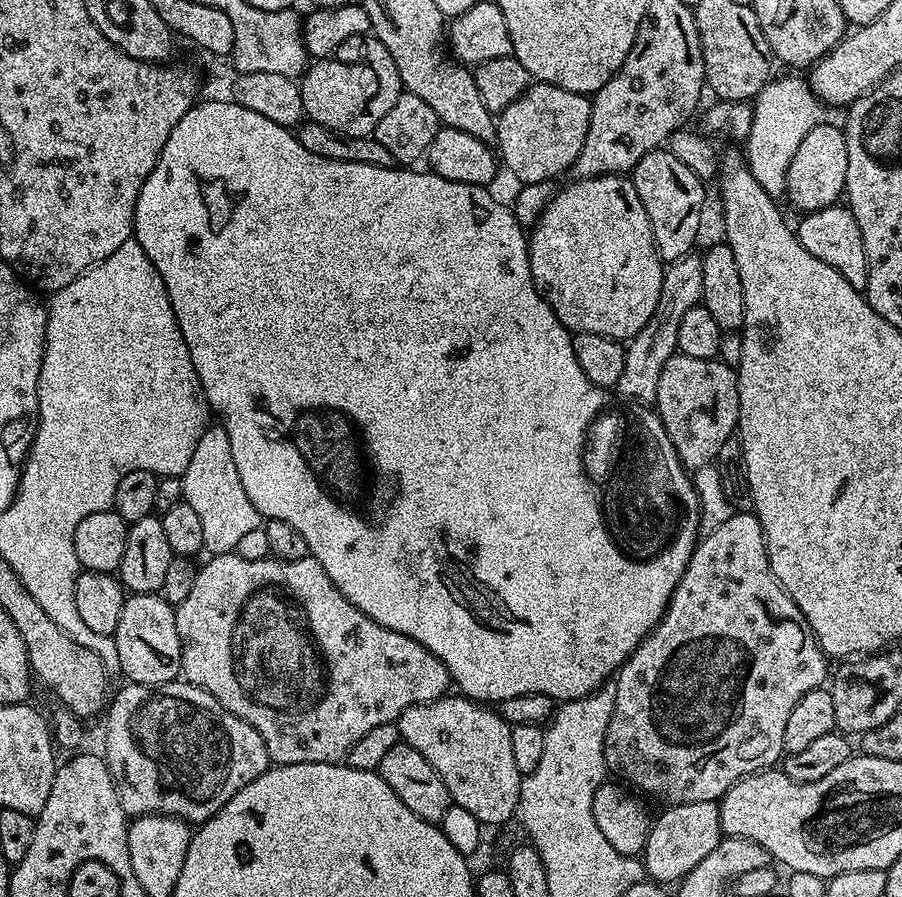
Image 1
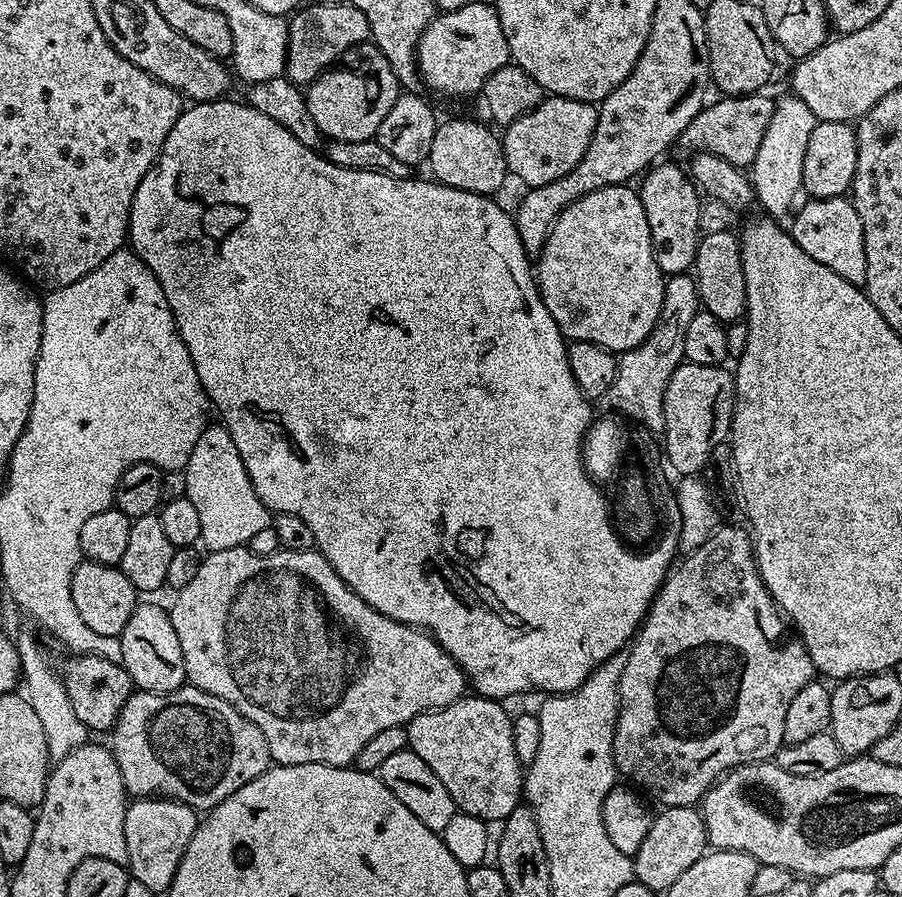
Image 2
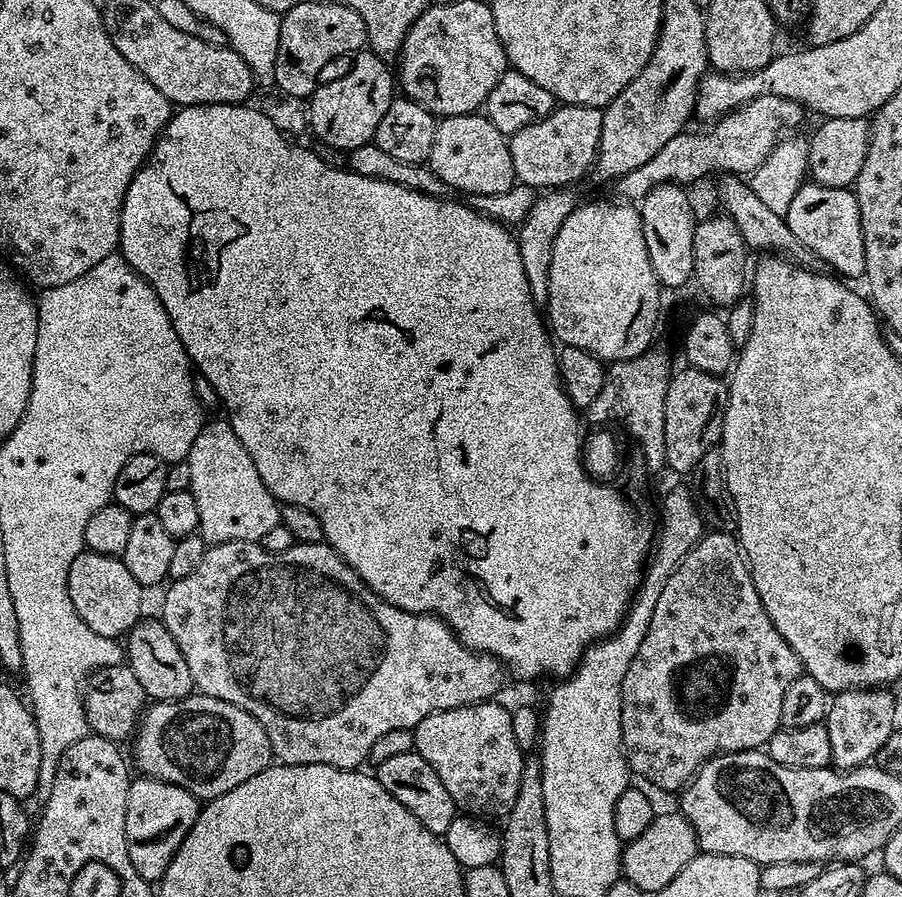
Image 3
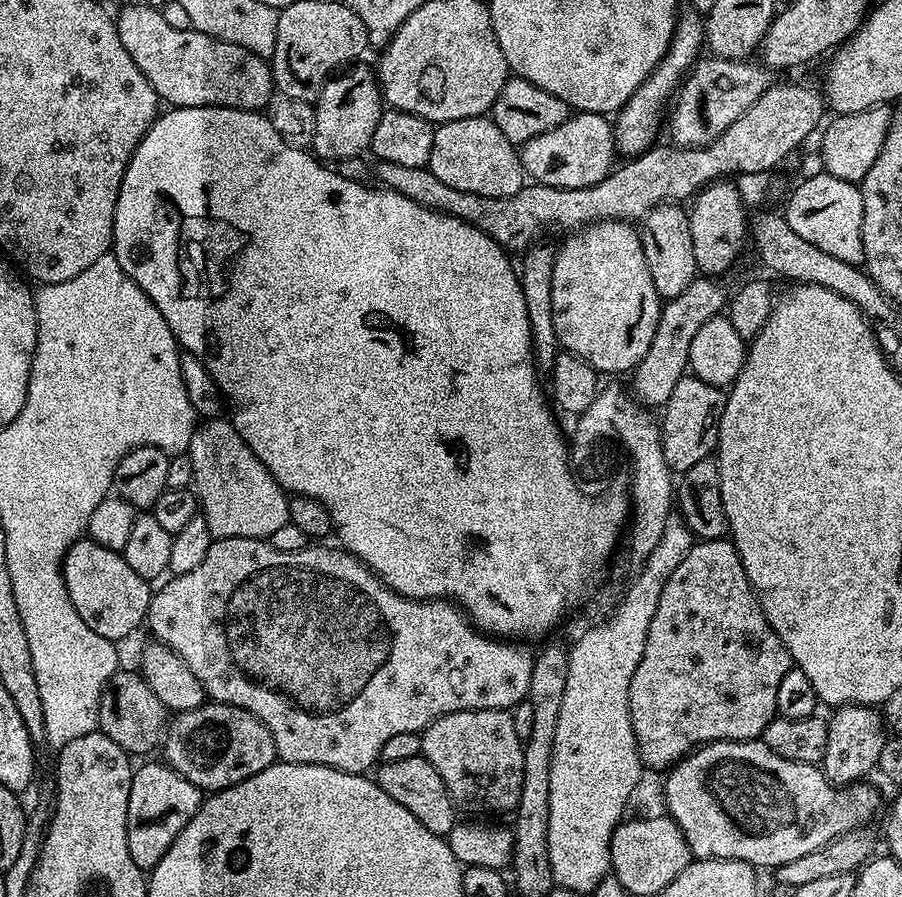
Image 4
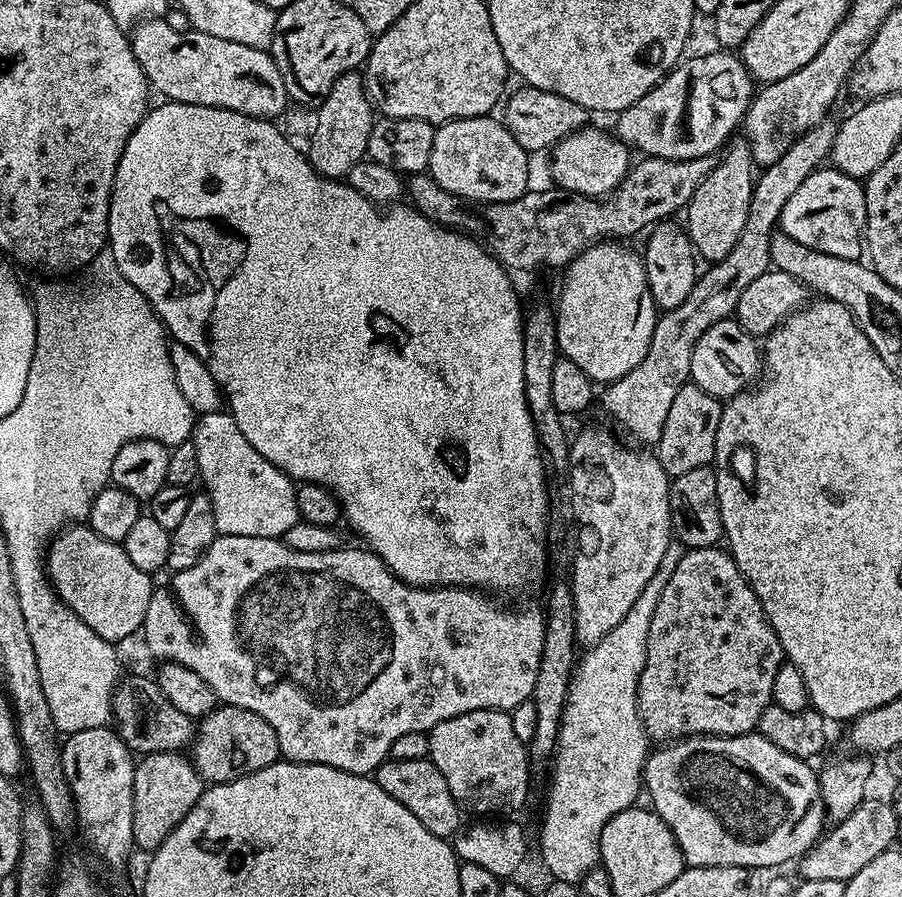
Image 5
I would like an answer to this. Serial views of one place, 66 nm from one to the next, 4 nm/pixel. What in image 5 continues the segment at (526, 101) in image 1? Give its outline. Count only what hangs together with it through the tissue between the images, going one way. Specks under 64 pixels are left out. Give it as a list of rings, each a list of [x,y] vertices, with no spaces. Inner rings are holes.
[[[585,126],[577,132],[571,132],[559,140],[551,149],[552,176],[555,187],[566,192],[577,192],[583,196],[603,198],[616,191],[630,167],[630,149],[611,131],[603,132],[600,128]]]

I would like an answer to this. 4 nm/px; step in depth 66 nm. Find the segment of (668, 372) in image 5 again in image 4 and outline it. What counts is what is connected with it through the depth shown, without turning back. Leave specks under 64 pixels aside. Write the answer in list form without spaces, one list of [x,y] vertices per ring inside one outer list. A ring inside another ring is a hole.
[[[703,274],[697,275],[696,279],[690,282],[690,286],[682,290],[682,294],[678,294],[661,307],[658,326],[654,330],[654,342],[650,342],[650,350],[646,350],[631,377],[631,391],[641,404],[664,405],[670,398],[674,386],[678,386],[680,379],[689,371],[690,345],[694,343],[694,334],[698,334],[698,326],[702,326],[702,322],[710,322],[710,318],[721,315],[730,299],[729,293],[724,293],[720,283],[719,279],[709,278]]]

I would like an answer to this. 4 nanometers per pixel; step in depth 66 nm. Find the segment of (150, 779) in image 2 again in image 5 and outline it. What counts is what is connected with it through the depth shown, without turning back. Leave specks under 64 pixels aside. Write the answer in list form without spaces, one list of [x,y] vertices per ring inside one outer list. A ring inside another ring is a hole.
[[[229,704],[217,706],[209,716],[199,721],[190,745],[190,761],[196,768],[196,773],[209,785],[225,784],[242,778],[246,774],[254,774],[254,770],[262,770],[266,766],[277,763],[280,759],[278,734],[274,734],[270,722],[266,722],[266,718],[258,718],[258,714],[250,710],[242,710]]]

